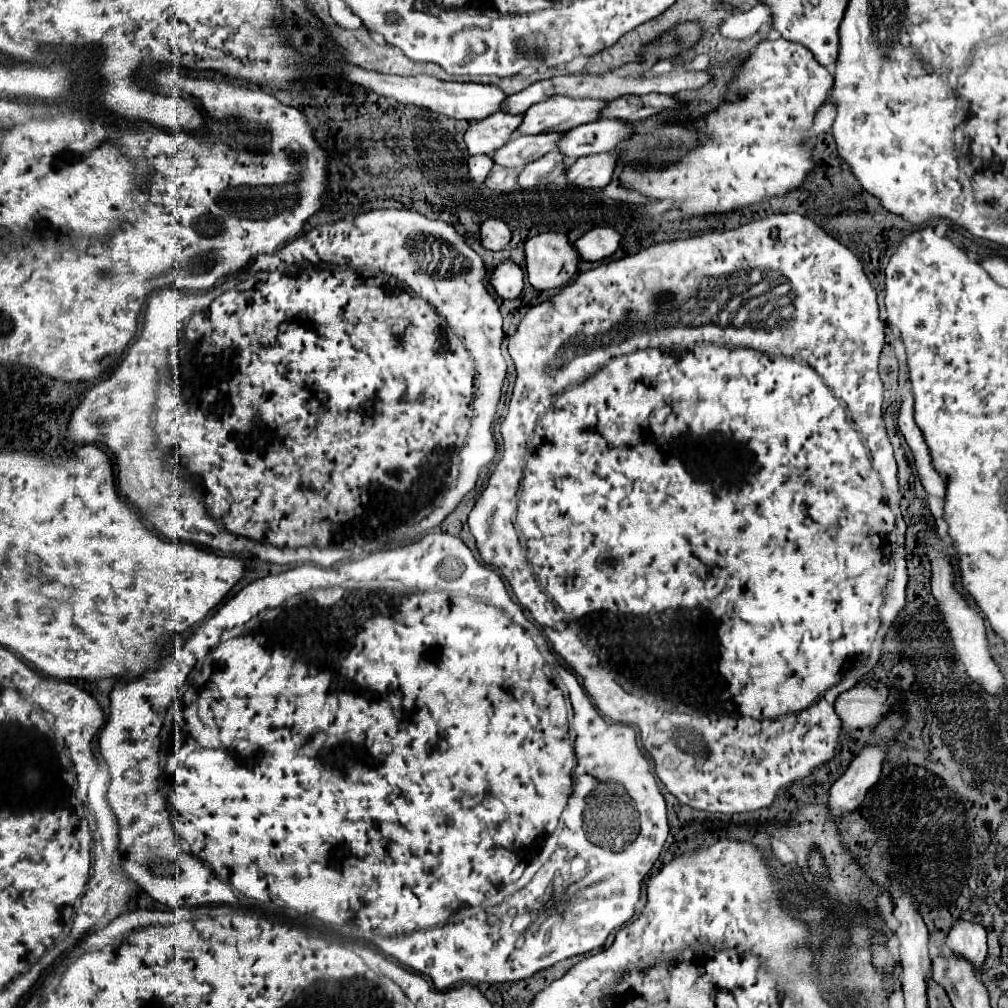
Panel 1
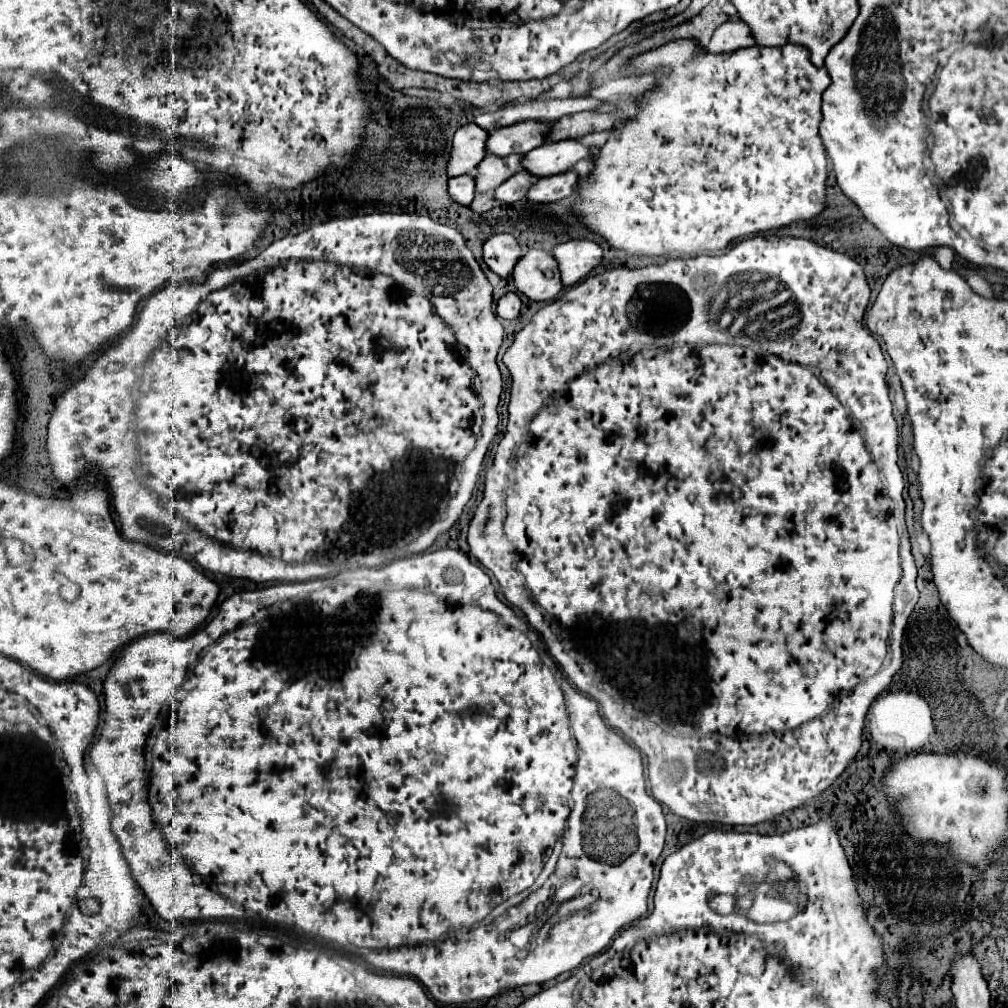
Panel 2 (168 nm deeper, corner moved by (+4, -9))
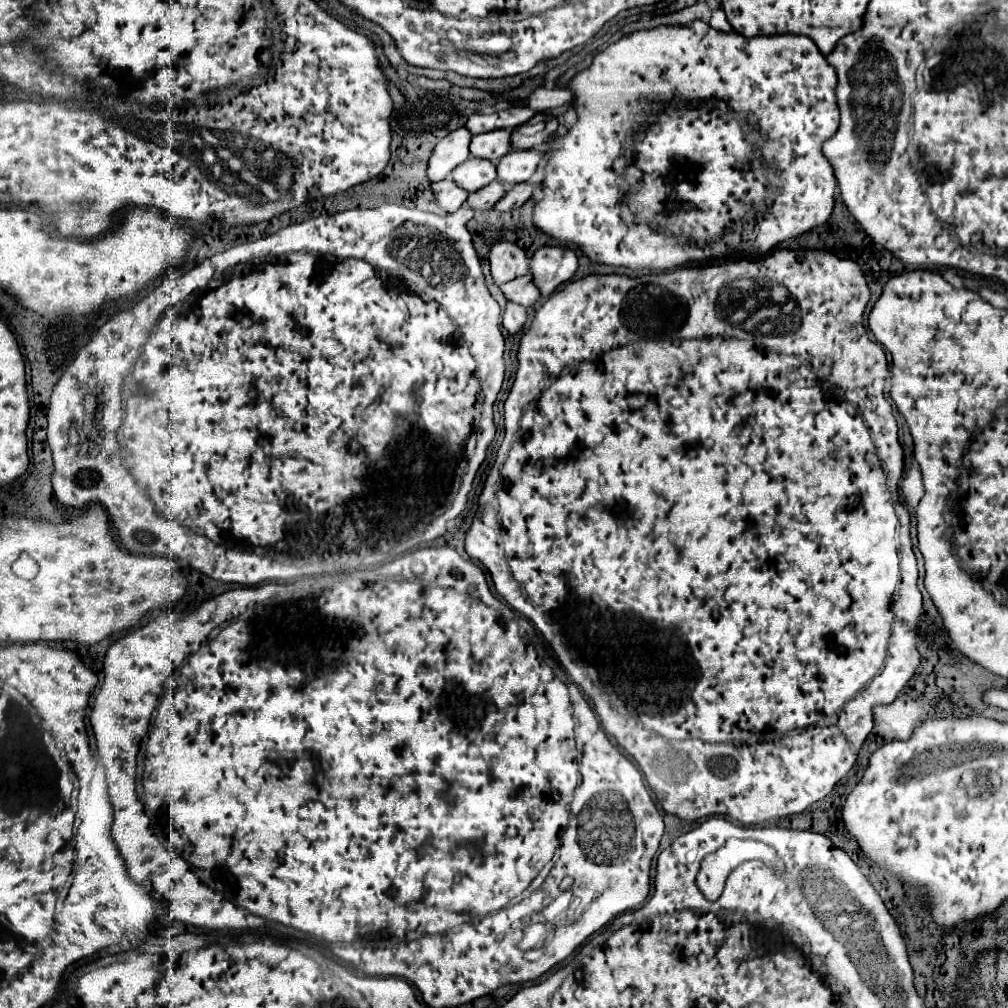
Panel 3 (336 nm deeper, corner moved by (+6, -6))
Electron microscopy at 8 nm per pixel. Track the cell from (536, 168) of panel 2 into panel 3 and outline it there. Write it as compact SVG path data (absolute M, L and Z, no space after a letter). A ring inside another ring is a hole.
M512 149L498 163L498 181L502 181L506 187L524 183L536 173L540 161L542 161L542 153L536 149L528 149L528 151Z

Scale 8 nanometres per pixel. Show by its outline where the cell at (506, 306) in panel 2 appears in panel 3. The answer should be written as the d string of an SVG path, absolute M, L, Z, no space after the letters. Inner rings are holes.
M508 301L506 309L502 313L502 325L504 325L504 329L508 333L516 333L516 331L520 331L524 327L524 323L526 323L526 309L520 307L518 303Z

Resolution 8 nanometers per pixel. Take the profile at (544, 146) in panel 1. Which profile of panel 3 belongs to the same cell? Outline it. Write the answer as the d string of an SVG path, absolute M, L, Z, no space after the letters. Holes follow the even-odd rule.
M470 157L452 171L452 179L468 193L474 193L496 179L496 163Z

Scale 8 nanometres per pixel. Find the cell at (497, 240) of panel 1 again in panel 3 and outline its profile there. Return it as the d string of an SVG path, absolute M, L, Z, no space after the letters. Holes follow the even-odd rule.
M510 241L494 243L490 247L488 261L492 267L492 277L498 285L528 273L528 257L524 249L520 249L516 243Z

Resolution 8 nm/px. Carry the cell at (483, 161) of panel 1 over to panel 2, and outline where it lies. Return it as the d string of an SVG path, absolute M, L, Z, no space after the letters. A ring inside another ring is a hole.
M468 174L456 176L448 180L448 196L462 206L470 206L472 198L474 198L474 180Z

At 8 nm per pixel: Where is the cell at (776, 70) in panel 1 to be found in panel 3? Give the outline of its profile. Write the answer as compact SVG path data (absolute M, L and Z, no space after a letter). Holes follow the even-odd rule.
M692 21L692 23L682 25L682 27L676 27L676 25L674 27L656 27L656 29L650 29L650 31L636 31L628 37L622 37L618 43L614 43L608 49L604 49L602 53L598 53L592 61L592 65L588 69L580 71L570 81L570 89L576 95L574 107L578 111L578 121L568 129L566 135L554 137L556 145L550 151L550 161L546 165L542 199L538 199L536 207L534 207L534 225L540 231L544 231L546 235L550 235L552 239L556 239L558 243L564 243L564 245L574 245L576 243L576 245L580 245L584 255L588 255L592 261L608 263L608 265L626 265L630 269L640 269L640 267L668 269L668 267L682 265L682 263L688 263L688 261L720 259L720 257L726 255L726 251L732 251L732 249L746 249L746 251L766 249L766 251L770 251L778 243L782 243L786 239L792 239L796 235L802 235L804 231L810 231L812 227L818 227L818 225L822 225L830 219L830 213L832 213L832 207L834 207L836 179L834 179L832 165L822 155L822 143L828 139L828 135L834 135L834 131L838 129L840 113L838 113L838 105L836 105L836 97L834 97L834 87L836 87L834 67L830 67L826 63L824 55L820 55L818 47L812 43L812 39L808 39L804 35L744 37L740 33L720 33L720 31L712 29L710 25L706 25L704 21ZM738 113L748 113L748 115L754 115L758 119L760 135L762 135L760 141L754 139L754 131L752 131L752 125L750 125L748 117L738 115ZM752 157L758 159L758 165L764 161L766 165L778 169L780 189L776 193L770 189L770 185L766 183L766 179L762 177L758 167L754 169L754 173L746 171L746 165ZM616 159L628 159L626 179L624 181L628 183L630 191L628 191L628 187L624 187L624 183L620 183L620 175L616 175L616 171L614 171L614 161ZM624 205L628 205L628 209L634 211L638 215L638 219L626 217L624 215L624 209L626 209Z

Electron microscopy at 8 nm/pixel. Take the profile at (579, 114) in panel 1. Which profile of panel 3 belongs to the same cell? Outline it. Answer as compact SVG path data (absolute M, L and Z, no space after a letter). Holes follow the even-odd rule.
M496 129L488 133L480 133L472 137L470 143L470 153L480 159L490 159L498 161L502 159L510 149L512 149L512 131L510 129Z

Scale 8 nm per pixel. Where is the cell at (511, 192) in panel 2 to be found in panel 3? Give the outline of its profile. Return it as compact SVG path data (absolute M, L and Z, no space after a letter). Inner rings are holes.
M492 181L492 183L486 185L484 189L480 189L480 191L476 191L476 193L470 193L466 203L468 203L472 209L478 209L478 211L492 209L492 207L504 197L504 191L506 191L504 183Z

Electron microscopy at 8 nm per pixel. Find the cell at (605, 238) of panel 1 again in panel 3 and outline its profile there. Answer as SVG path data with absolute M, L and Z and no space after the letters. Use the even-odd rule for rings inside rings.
M544 245L534 253L530 269L542 297L548 297L558 285L574 277L578 271L578 255L566 245Z

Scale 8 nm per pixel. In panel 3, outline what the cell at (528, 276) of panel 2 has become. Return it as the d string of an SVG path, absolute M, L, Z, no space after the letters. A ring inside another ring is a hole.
M522 275L518 279L502 283L500 289L508 301L520 303L524 307L530 307L540 299L540 291L536 289L536 281L532 279L532 275Z

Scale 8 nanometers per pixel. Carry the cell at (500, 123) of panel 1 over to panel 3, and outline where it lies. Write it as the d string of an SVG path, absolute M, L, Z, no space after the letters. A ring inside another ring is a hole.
M460 127L452 133L448 133L434 149L430 161L428 161L428 179L432 183L446 179L460 163L464 163L470 157L468 143L472 139L472 133L466 127Z

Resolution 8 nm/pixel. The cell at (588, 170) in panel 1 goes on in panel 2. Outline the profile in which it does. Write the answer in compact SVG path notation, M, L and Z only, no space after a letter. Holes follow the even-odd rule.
M562 172L562 174L548 176L548 178L538 178L530 186L526 200L530 204L546 204L546 202L556 202L562 198L568 198L574 194L576 182L578 182L576 172Z

